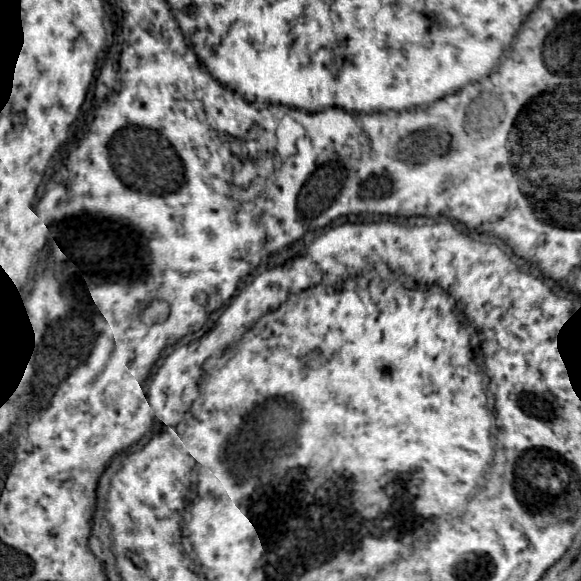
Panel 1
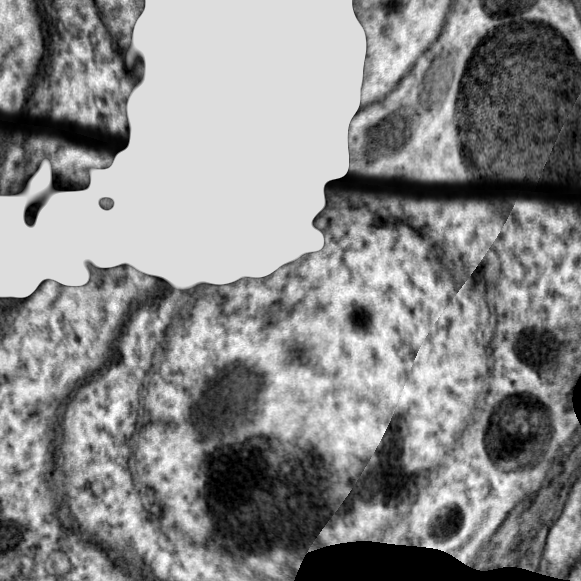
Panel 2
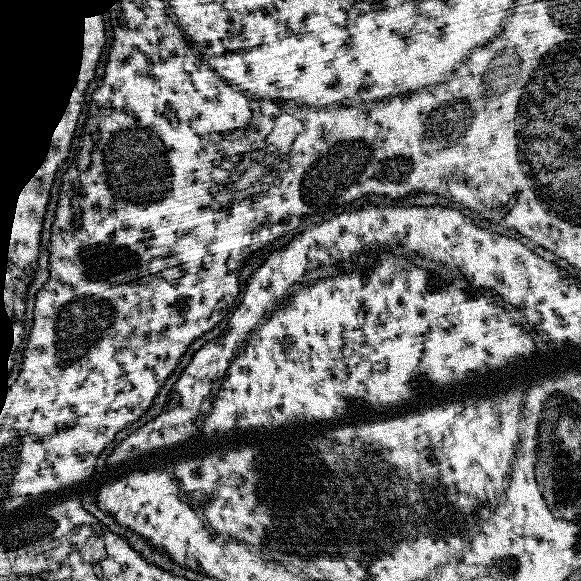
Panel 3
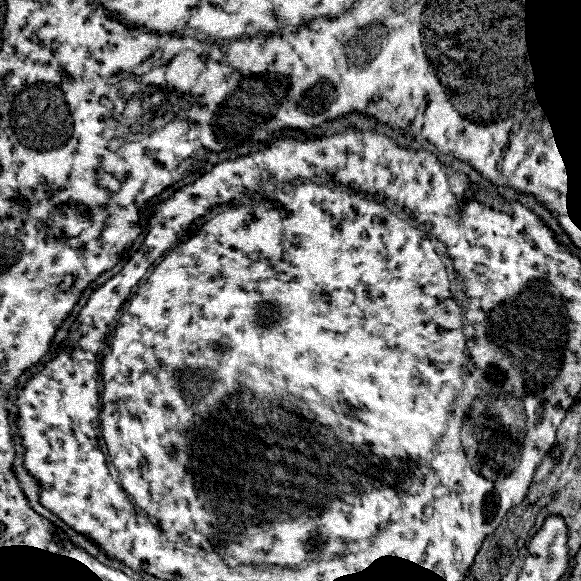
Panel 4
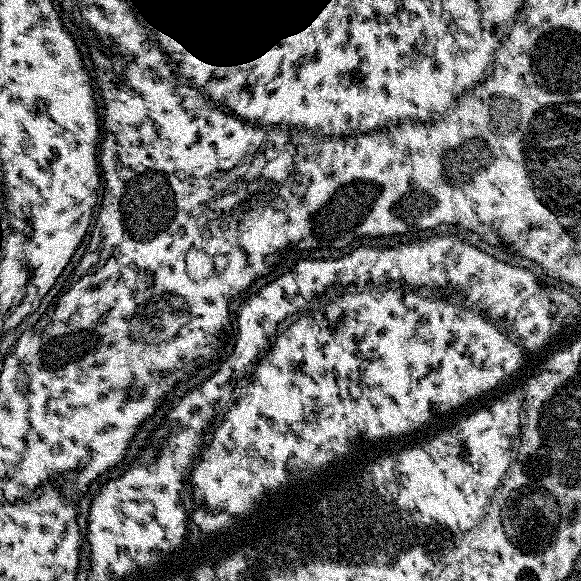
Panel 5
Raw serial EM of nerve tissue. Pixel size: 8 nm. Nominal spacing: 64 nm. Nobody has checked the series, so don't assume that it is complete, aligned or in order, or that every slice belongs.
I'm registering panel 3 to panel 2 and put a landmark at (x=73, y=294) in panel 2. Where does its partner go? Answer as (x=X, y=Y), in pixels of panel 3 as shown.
(x=133, y=347)

